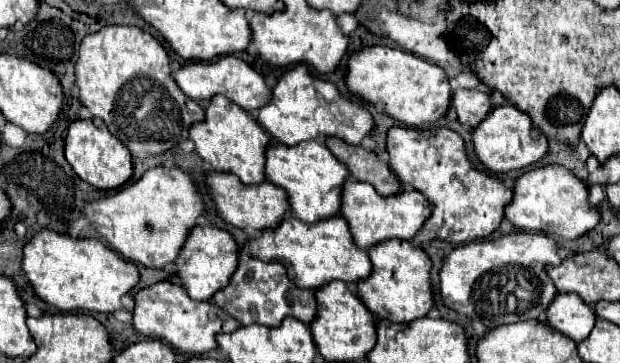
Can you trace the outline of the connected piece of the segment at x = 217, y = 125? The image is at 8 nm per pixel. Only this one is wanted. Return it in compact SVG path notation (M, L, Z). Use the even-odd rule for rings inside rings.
M221 94L211 98L205 116L207 118L203 122L191 126L189 130L189 138L195 142L197 154L215 172L231 172L239 176L243 184L265 182L265 150L271 144L271 138L269 134L265 134L265 130L261 130L259 122L247 110Z

